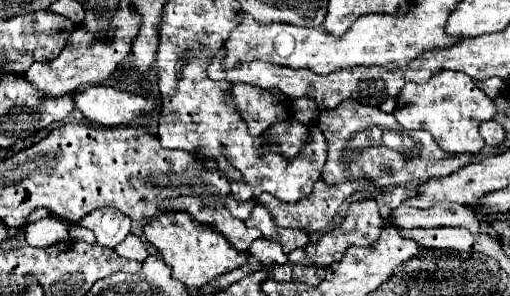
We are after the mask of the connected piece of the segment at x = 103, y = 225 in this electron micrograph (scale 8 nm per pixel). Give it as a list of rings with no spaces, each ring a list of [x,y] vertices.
[[[113,207],[97,209],[95,213],[89,213],[87,217],[83,217],[83,221],[63,221],[63,217],[55,217],[55,213],[47,213],[47,209],[37,209],[35,213],[31,213],[31,221],[27,221],[27,225],[37,219],[43,219],[43,217],[53,217],[59,223],[63,223],[67,229],[87,227],[95,233],[99,245],[103,245],[103,247],[119,245],[131,229],[131,219]]]

